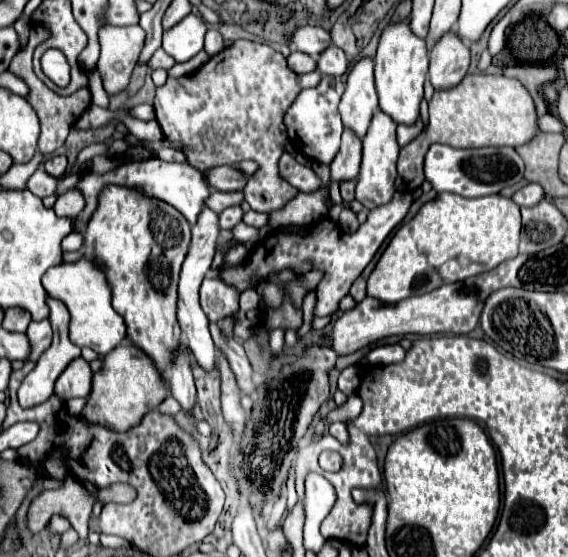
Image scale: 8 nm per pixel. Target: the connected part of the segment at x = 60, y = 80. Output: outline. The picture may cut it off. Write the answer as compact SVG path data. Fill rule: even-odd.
M48 50L42 56L44 74L54 80L58 86L68 86L70 82L70 64L60 50Z

